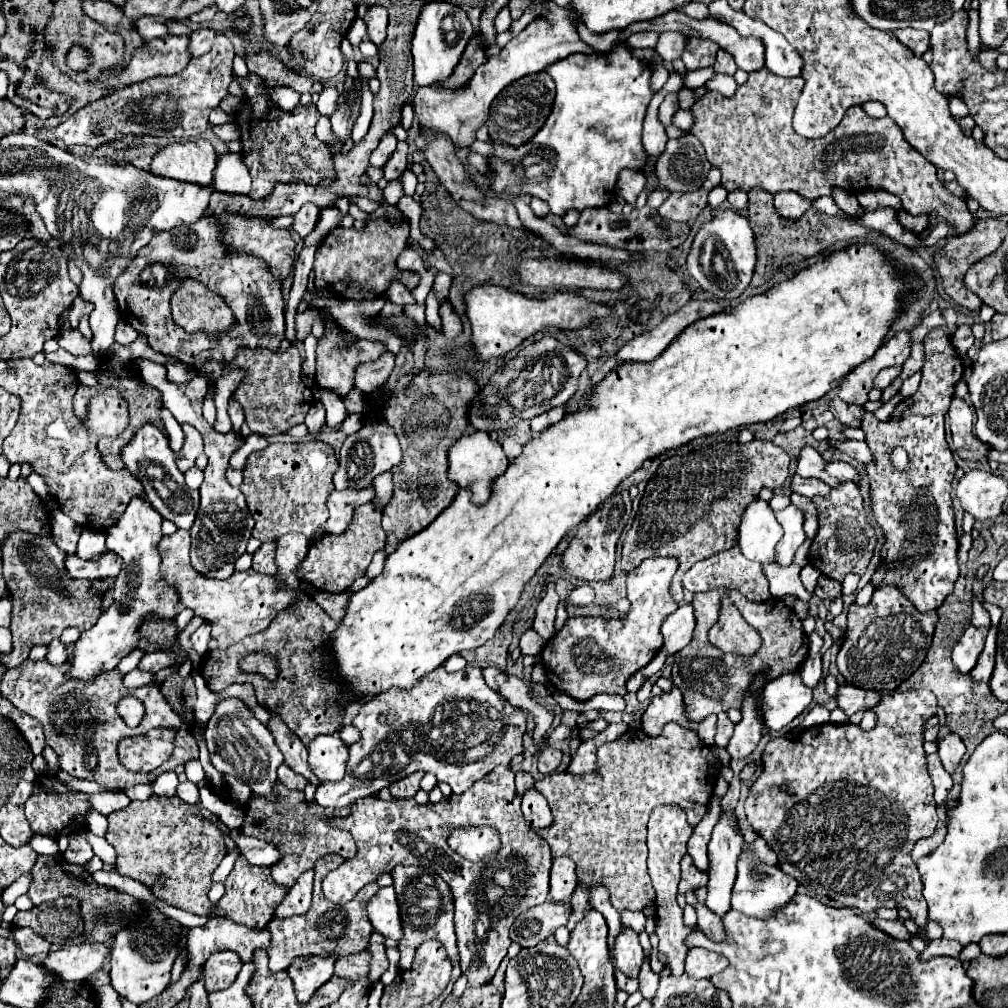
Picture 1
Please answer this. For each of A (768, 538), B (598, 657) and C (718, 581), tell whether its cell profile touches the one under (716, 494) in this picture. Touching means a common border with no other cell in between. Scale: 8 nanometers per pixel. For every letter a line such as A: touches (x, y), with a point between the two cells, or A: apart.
A: touches (740, 515)
B: touches (672, 577)
C: touches (701, 560)

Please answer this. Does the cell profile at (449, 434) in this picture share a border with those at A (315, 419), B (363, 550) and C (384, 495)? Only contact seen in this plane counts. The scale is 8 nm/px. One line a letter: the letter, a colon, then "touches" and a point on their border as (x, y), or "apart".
A: apart
B: touches (383, 529)
C: touches (392, 490)

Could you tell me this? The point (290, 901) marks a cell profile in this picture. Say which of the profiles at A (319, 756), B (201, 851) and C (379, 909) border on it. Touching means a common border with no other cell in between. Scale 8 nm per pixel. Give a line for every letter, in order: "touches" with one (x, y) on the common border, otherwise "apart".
A: apart
B: apart
C: apart

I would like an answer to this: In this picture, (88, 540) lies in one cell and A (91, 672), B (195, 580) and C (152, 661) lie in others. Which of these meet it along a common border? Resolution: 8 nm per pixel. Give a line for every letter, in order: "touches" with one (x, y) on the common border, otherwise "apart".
A: touches (104, 541)
B: apart
C: apart

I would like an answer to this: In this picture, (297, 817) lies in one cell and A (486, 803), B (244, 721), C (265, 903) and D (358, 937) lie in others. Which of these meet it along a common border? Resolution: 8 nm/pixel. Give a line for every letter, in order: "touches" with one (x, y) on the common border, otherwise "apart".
A: touches (344, 830)
B: touches (268, 796)
C: touches (274, 881)
D: touches (326, 855)

